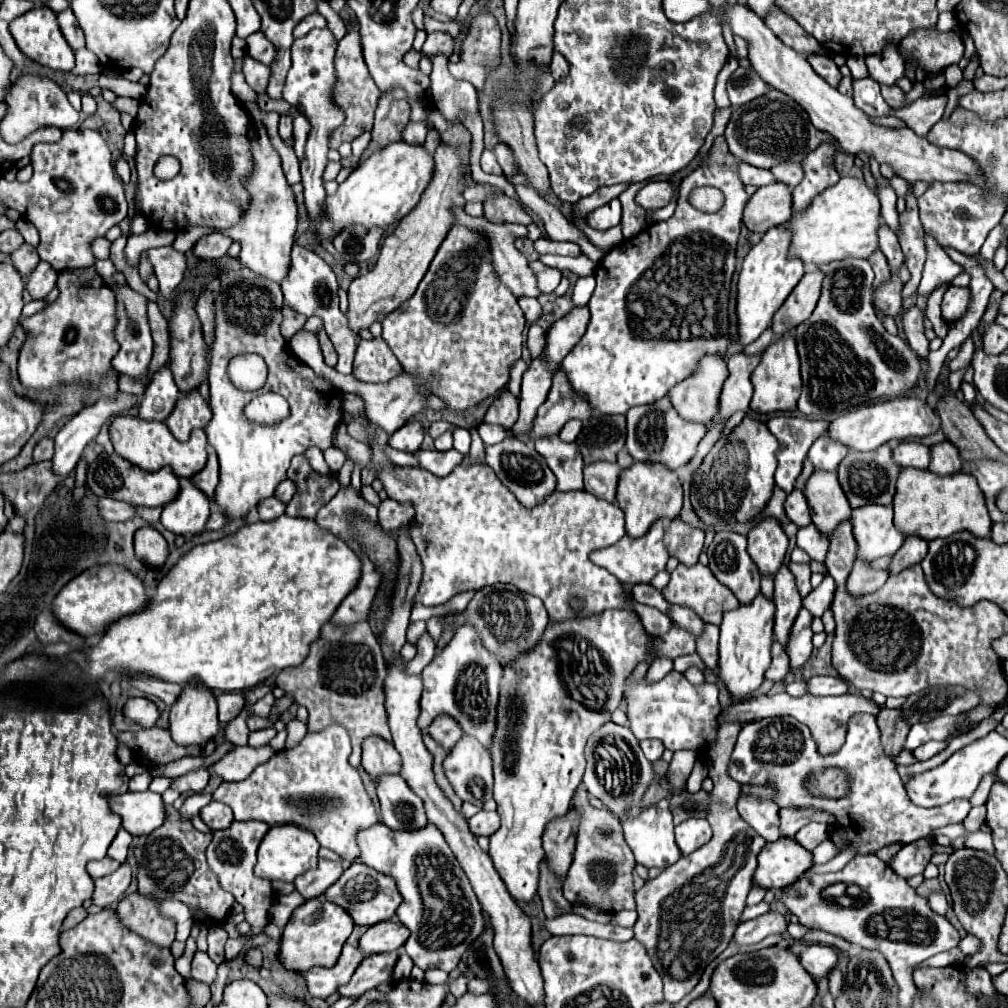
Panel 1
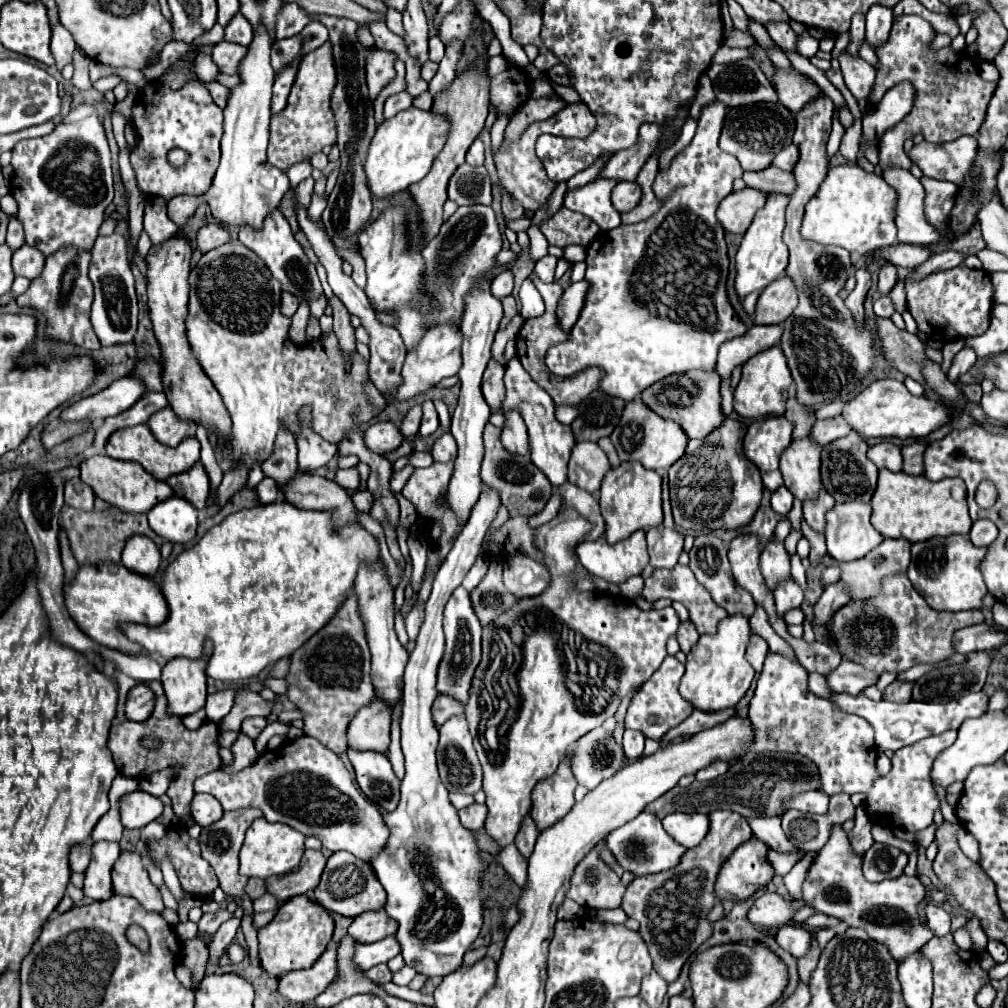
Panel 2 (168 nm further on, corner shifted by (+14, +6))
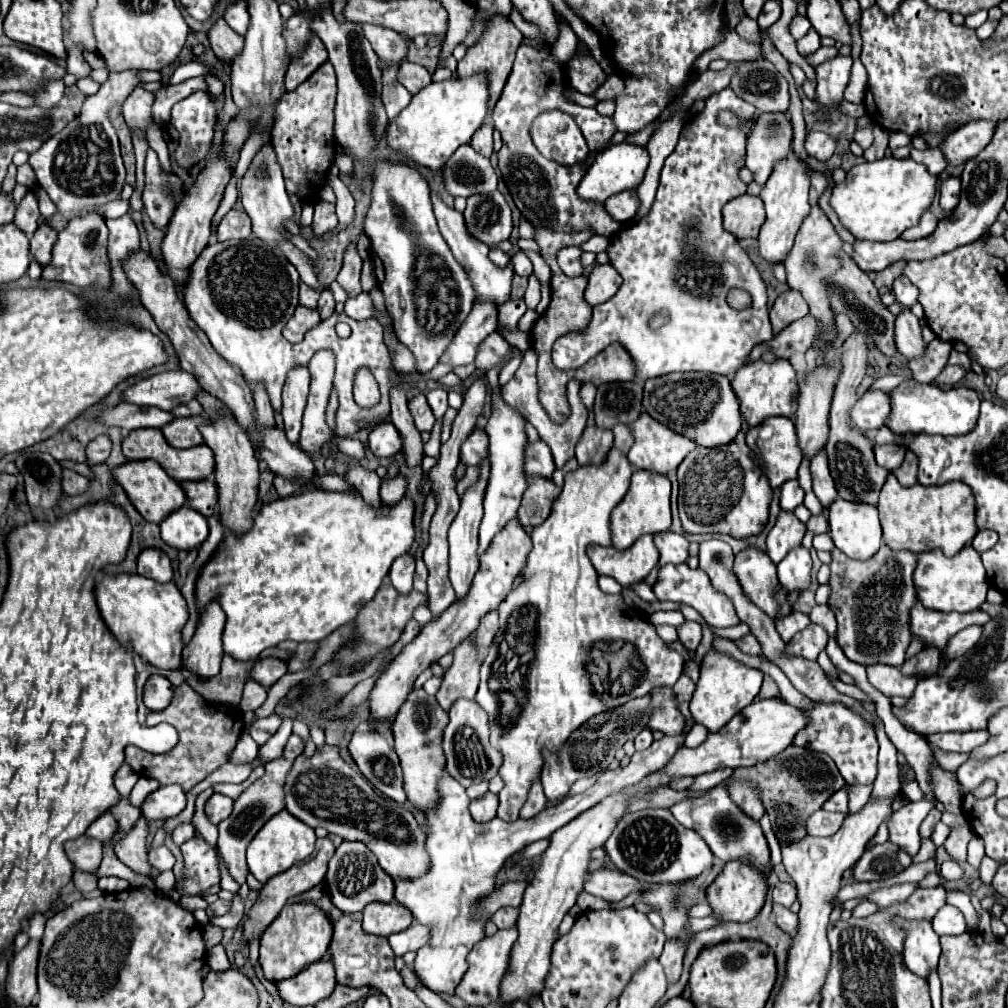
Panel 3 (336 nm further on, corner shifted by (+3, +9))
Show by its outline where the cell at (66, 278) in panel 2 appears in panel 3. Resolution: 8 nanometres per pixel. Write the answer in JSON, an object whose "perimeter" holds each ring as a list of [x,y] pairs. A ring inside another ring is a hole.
{"perimeter":[[[81,216],[73,218],[63,232],[59,232],[57,244],[53,248],[53,260],[47,268],[43,268],[43,280],[59,280],[67,284],[75,284],[79,288],[109,288],[109,260],[107,260],[107,226],[103,216]]]}

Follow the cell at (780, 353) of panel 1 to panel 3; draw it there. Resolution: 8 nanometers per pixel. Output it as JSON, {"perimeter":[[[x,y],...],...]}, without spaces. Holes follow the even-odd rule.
{"perimeter":[[[777,358],[773,362],[755,360],[751,364],[745,364],[737,370],[735,380],[731,382],[739,404],[741,414],[745,416],[749,426],[759,426],[765,418],[771,416],[787,416],[791,418],[797,412],[797,394],[799,394],[799,378],[789,360]]]}

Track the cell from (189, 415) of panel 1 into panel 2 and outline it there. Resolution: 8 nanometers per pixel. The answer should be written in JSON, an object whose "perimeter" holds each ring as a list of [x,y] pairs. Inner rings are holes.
{"perimeter":[[[170,407],[160,409],[160,413],[152,415],[148,427],[156,441],[164,443],[166,447],[178,447],[182,439],[196,437],[196,425],[190,421],[180,421]]]}

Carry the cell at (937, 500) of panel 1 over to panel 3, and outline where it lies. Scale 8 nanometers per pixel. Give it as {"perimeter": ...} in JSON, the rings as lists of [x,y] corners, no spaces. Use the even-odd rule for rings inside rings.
{"perimeter":[[[889,472],[877,508],[883,526],[883,540],[893,550],[911,550],[919,554],[941,548],[945,556],[955,556],[975,538],[977,532],[975,498],[971,496],[971,488],[959,482],[941,484],[939,488],[923,488],[921,484],[903,488],[899,480],[895,480],[895,474]]]}

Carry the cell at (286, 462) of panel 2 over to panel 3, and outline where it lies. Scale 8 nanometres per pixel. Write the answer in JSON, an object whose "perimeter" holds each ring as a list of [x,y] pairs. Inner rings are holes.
{"perimeter":[[[307,368],[291,370],[287,376],[287,384],[283,388],[283,410],[281,410],[281,416],[285,420],[285,436],[291,444],[297,444],[299,440],[307,394],[309,394],[309,370]]]}

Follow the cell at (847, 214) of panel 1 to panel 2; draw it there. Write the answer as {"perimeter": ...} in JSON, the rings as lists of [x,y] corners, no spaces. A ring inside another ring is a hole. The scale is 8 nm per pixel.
{"perimeter":[[[856,163],[830,167],[818,193],[806,205],[802,235],[804,239],[822,245],[838,245],[858,255],[892,245],[896,243],[896,197],[896,191],[882,179],[882,175],[866,173]]]}

